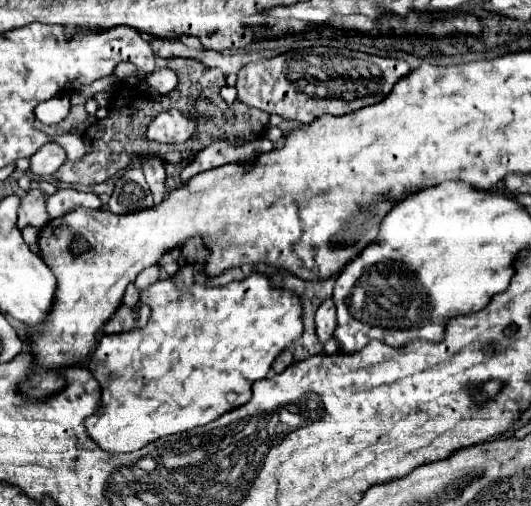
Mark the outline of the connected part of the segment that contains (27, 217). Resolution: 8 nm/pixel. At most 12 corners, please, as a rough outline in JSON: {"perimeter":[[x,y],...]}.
{"perimeter":[[27,190],[19,206],[19,230],[49,222],[45,194]]}

